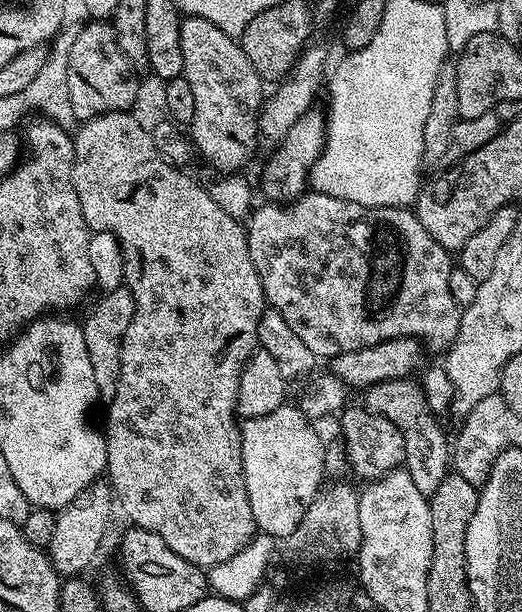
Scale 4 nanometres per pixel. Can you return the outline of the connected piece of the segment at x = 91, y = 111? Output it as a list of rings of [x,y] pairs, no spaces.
[[[93,19],[85,23],[87,25],[75,35],[74,42],[69,42],[66,55],[67,98],[72,105],[75,122],[78,123],[105,113],[127,112],[138,97],[139,74],[120,51],[113,24]]]

